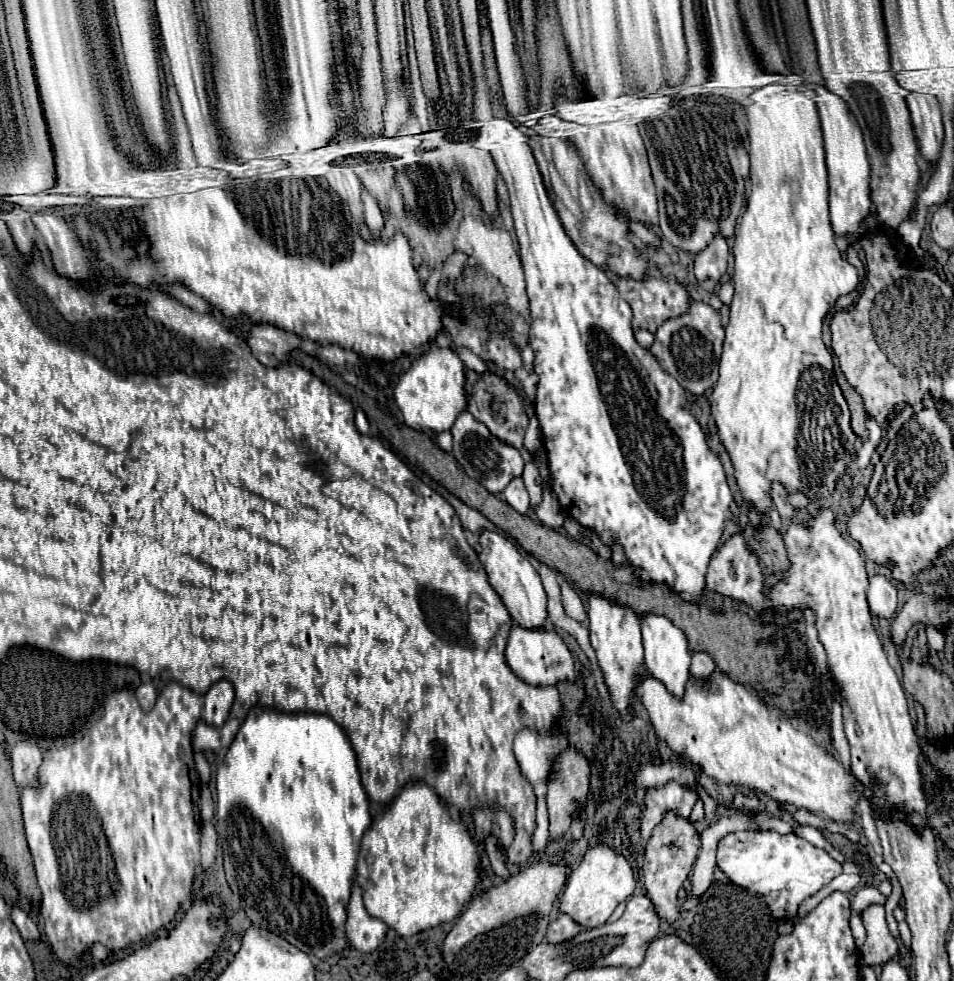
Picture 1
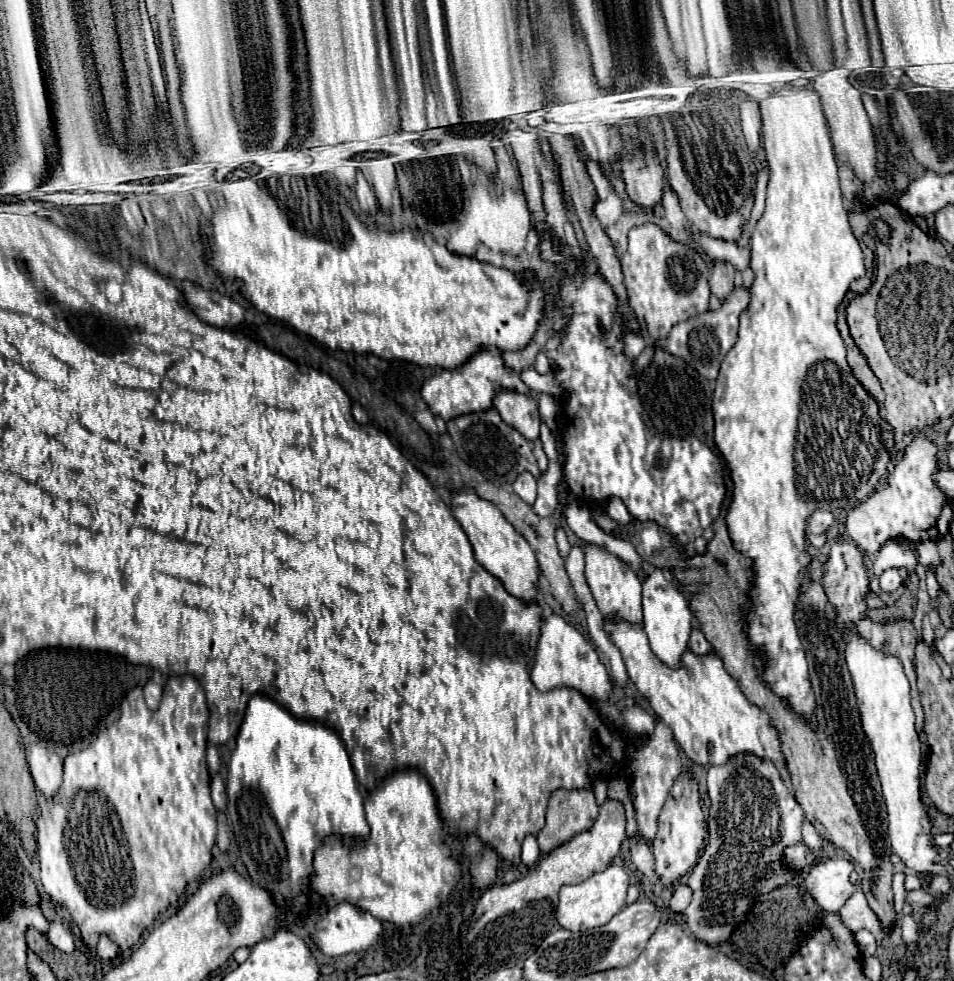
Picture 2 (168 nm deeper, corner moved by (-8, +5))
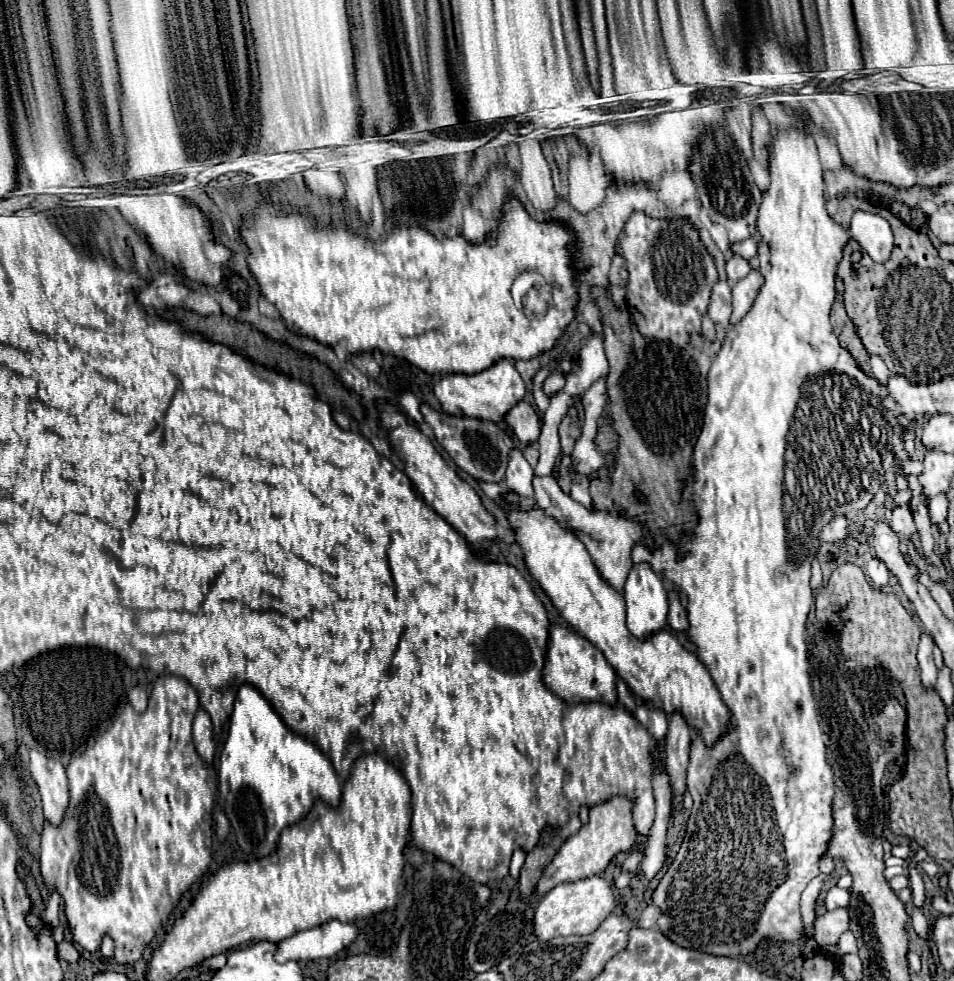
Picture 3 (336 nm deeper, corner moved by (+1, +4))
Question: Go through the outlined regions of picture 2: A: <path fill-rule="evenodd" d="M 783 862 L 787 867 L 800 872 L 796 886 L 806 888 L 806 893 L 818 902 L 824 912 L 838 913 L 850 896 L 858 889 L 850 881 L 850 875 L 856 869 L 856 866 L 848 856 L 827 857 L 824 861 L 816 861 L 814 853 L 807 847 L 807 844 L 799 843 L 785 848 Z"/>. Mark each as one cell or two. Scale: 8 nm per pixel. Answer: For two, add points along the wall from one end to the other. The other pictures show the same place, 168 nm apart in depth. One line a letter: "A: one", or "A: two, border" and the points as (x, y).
A: one

